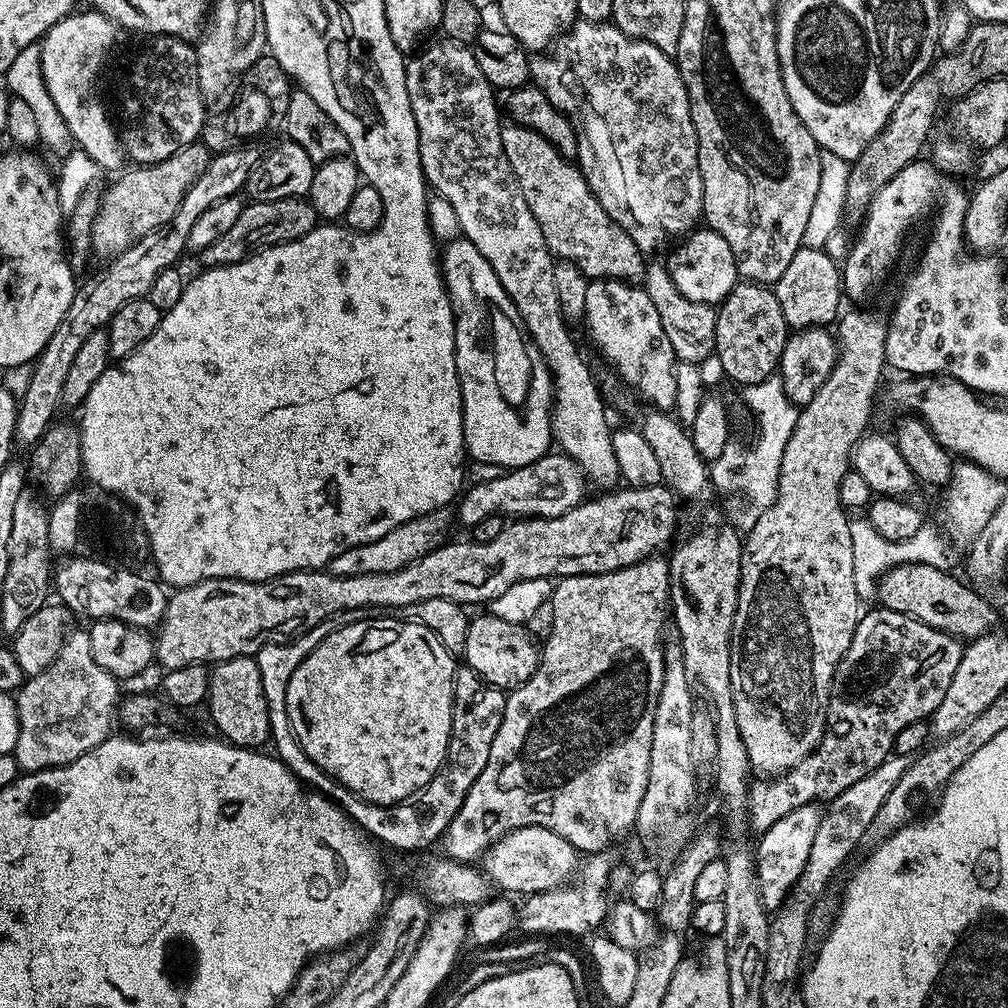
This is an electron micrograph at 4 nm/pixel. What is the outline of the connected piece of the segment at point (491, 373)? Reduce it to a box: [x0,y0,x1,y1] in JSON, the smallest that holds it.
[440,238,553,470]

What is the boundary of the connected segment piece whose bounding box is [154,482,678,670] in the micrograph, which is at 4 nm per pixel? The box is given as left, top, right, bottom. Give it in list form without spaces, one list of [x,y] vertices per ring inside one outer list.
[[[663,482],[641,488],[624,486],[616,491],[605,491],[600,494],[604,496],[596,496],[593,500],[592,497],[586,498],[578,506],[566,510],[566,514],[558,514],[554,518],[513,519],[505,523],[502,534],[491,542],[441,543],[420,560],[386,574],[333,576],[327,570],[309,570],[287,572],[272,580],[203,580],[194,586],[175,589],[168,596],[168,605],[154,636],[155,663],[167,670],[191,664],[208,666],[235,656],[255,657],[262,646],[284,644],[318,626],[318,622],[326,622],[334,614],[346,610],[399,610],[426,598],[446,598],[461,606],[484,606],[488,601],[506,594],[506,590],[520,580],[581,576],[584,572],[616,572],[619,568],[634,566],[653,554],[663,553],[663,548],[667,549],[673,543],[672,535],[676,532],[676,493]]]

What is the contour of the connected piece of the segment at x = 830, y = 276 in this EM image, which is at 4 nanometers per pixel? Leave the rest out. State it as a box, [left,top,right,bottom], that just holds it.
[774,246,842,329]

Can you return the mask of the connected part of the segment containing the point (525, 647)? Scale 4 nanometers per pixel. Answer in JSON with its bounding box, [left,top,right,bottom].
[463,614,541,690]

